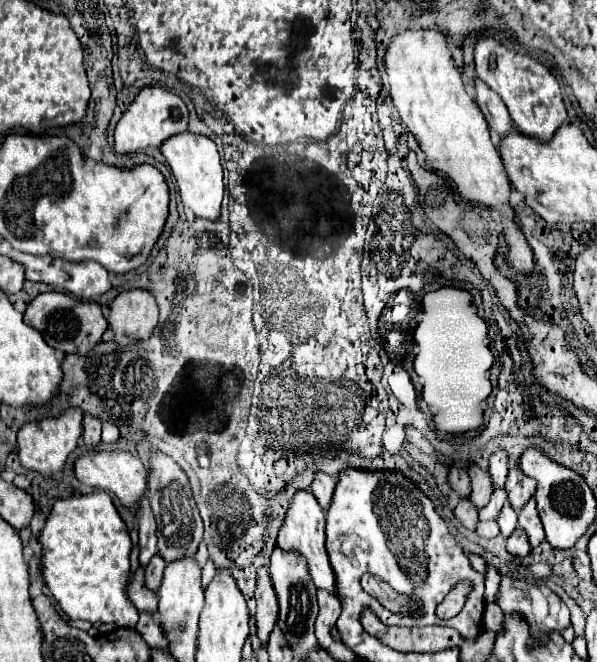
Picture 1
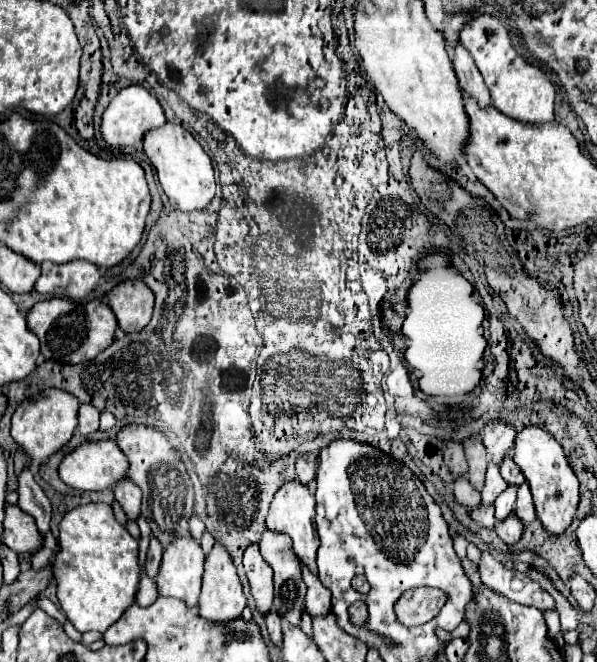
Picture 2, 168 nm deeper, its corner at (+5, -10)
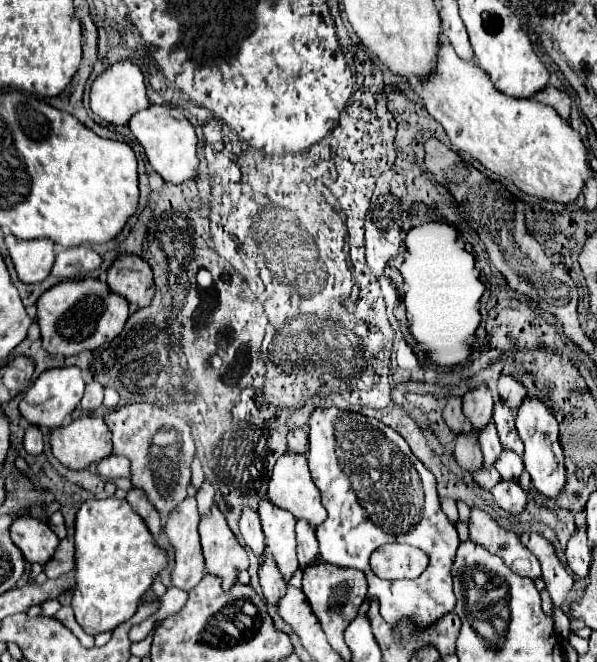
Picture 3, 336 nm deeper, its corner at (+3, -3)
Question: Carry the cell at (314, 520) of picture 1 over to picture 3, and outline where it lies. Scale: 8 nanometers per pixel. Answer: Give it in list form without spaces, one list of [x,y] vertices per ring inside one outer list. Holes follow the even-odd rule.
[[[288,451],[288,455],[282,455],[276,461],[272,475],[270,475],[270,483],[268,483],[268,497],[274,505],[290,511],[296,519],[306,519],[312,529],[316,529],[326,519],[326,509],[322,507],[318,489],[314,487],[314,481],[310,477],[306,455],[298,455],[298,453]]]

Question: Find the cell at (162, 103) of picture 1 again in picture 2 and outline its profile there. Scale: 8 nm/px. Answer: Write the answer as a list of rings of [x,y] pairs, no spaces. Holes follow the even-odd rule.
[[[136,84],[136,86],[124,88],[116,94],[116,98],[110,102],[110,106],[106,108],[106,112],[102,116],[100,132],[102,132],[102,138],[106,140],[106,144],[112,148],[124,148],[124,146],[142,148],[144,134],[152,128],[164,126],[164,122],[168,122],[168,120],[164,116],[162,106],[158,104],[158,100],[144,86]]]

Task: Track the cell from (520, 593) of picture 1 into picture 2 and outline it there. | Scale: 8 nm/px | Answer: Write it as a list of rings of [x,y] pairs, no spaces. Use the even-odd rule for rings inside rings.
[[[488,552],[480,558],[480,578],[484,586],[504,594],[512,602],[520,602],[524,606],[536,606],[540,612],[556,610],[552,596],[540,588],[540,584],[532,582],[520,572],[506,568],[502,562],[492,558]]]

